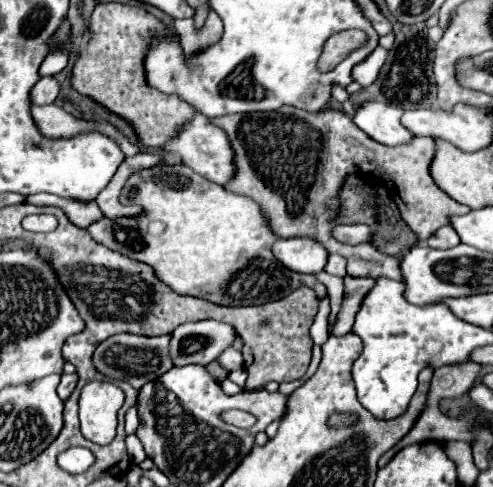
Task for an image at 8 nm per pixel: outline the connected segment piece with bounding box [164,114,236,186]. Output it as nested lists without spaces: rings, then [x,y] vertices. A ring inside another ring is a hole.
[[[196,114],[194,120],[190,124],[186,124],[184,130],[178,134],[178,138],[170,140],[164,146],[164,150],[180,154],[180,158],[186,166],[190,166],[194,172],[200,172],[204,178],[208,178],[220,186],[228,184],[228,180],[232,180],[232,176],[236,174],[236,162],[232,156],[232,144],[228,144],[228,134],[222,128],[210,124],[210,120],[204,114]]]

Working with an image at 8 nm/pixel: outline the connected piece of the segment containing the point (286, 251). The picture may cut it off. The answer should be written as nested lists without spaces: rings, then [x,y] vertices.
[[[288,238],[288,240],[278,240],[272,248],[274,256],[294,272],[304,272],[304,274],[318,274],[324,270],[328,262],[328,250],[312,238]]]

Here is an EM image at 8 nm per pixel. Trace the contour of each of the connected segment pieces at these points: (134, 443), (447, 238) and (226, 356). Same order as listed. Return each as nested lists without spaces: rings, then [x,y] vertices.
[[[128,436],[126,438],[126,446],[128,446],[130,461],[133,463],[139,464],[146,458],[146,452],[144,452],[144,448],[142,448],[142,444],[140,444],[140,440],[136,436]]]
[[[450,226],[440,228],[434,236],[428,238],[428,246],[432,246],[432,248],[442,248],[442,250],[446,250],[446,248],[454,248],[456,244],[460,244],[460,238],[458,238],[456,230],[450,228]]]
[[[228,348],[228,350],[218,358],[218,362],[222,364],[222,368],[224,368],[226,372],[232,372],[232,370],[238,370],[238,368],[244,366],[242,352],[238,352],[238,350],[234,350],[234,348]]]

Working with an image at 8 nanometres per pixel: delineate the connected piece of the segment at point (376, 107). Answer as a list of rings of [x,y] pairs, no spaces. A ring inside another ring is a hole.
[[[366,102],[354,114],[354,124],[364,130],[372,140],[386,146],[402,146],[408,144],[414,134],[408,132],[402,124],[404,110],[398,106],[382,104],[382,102]]]

